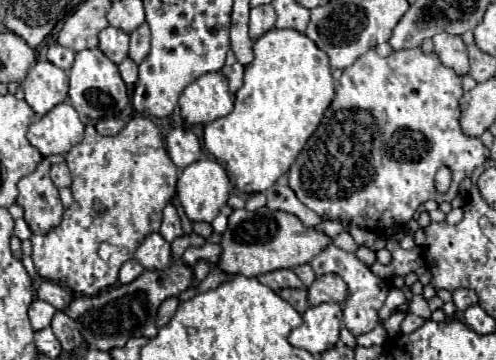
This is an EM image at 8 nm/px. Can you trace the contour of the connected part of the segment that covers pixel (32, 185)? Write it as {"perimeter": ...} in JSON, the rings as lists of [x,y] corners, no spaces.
{"perimeter":[[[47,156],[35,172],[21,178],[17,184],[17,204],[25,210],[25,220],[35,234],[45,234],[61,222],[63,204],[55,184],[49,178],[49,166],[59,160],[59,156]]]}

